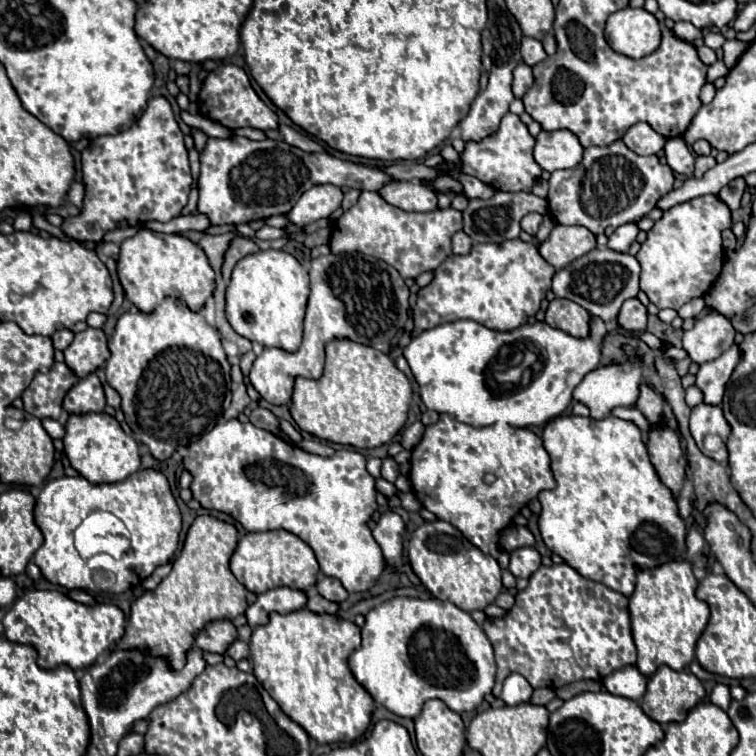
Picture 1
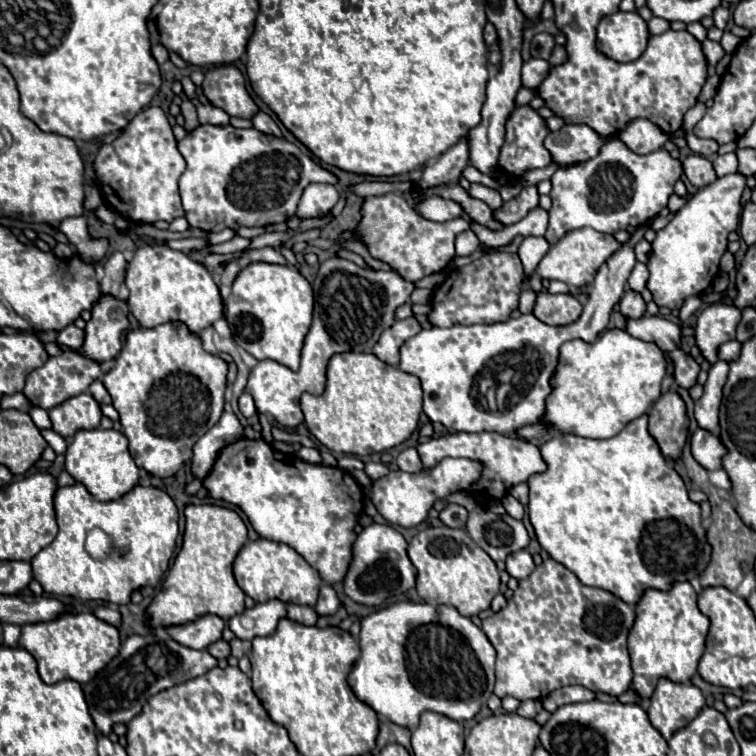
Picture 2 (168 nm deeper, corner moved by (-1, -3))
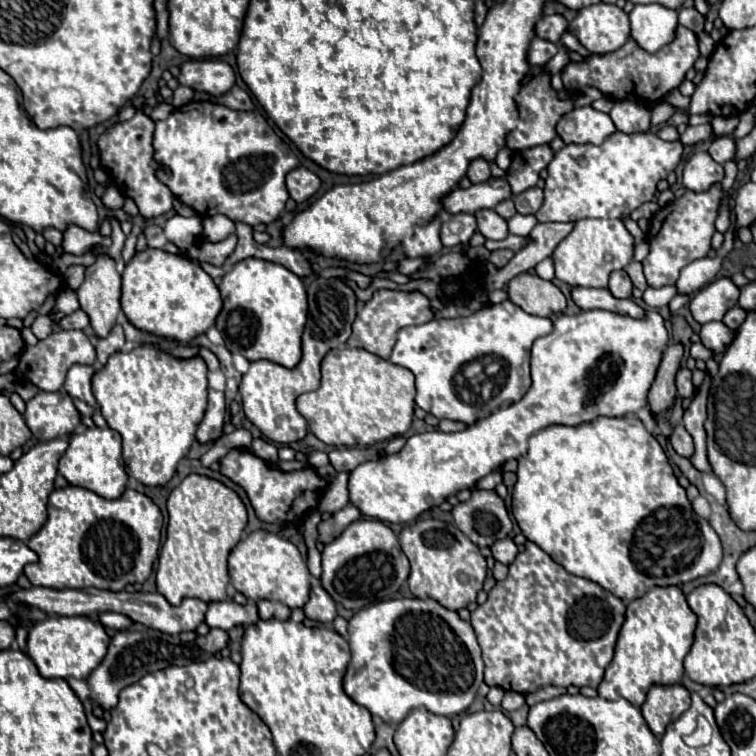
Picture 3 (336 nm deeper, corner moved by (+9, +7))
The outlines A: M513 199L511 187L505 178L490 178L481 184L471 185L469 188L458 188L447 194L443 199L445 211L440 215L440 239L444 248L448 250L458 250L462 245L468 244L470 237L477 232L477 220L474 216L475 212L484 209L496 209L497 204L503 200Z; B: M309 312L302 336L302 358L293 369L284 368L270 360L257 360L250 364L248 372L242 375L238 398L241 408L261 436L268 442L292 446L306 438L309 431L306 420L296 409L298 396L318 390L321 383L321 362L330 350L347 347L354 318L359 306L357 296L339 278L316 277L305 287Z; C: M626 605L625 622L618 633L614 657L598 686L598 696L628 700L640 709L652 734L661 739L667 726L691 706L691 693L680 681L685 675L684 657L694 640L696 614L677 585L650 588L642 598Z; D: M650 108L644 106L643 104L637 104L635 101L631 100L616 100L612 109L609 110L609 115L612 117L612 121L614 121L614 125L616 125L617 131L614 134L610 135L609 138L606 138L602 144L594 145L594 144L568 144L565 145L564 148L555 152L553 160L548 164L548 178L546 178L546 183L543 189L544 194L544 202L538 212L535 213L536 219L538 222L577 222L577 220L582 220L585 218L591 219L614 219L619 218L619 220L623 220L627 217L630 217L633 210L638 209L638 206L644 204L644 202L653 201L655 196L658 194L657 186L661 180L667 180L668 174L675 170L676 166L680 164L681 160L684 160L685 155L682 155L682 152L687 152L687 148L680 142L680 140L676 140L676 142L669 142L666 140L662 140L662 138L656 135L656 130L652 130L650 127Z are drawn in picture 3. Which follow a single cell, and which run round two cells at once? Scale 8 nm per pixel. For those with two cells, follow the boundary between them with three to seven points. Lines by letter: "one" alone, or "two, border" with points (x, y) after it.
A: two, border (444, 211), (459, 212), (473, 214)
B: one
C: two, border (679, 683), (653, 685), (648, 690), (640, 708)
D: two, border (651, 130), (632, 133), (625, 133), (621, 130), (617, 131)

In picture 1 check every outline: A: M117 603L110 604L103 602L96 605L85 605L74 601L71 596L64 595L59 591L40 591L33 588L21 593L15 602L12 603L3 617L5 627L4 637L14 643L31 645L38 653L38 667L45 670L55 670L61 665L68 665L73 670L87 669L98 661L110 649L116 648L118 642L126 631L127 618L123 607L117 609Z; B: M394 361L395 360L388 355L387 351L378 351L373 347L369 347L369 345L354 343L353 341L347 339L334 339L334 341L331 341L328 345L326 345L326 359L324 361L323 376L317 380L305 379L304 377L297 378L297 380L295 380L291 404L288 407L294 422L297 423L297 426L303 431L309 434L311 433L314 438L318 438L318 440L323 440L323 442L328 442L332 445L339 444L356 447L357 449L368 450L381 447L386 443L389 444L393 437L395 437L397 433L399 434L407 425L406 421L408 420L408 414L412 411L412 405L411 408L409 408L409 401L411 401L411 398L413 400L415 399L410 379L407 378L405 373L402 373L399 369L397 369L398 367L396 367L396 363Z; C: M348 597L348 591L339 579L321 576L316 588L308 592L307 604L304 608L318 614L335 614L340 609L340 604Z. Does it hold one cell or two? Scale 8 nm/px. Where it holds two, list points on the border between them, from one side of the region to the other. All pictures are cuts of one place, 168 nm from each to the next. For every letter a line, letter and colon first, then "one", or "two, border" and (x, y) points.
A: one
B: one
C: two, border (316, 588), (324, 598), (339, 604)

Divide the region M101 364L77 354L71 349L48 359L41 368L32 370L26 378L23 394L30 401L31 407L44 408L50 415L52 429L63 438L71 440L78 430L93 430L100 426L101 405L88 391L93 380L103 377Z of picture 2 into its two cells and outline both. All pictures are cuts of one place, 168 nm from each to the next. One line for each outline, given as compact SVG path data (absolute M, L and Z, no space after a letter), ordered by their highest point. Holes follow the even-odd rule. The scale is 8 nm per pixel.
M71 349L66 350L58 356L48 359L46 364L41 365L41 368L36 368L28 374L23 394L30 401L31 407L38 406L47 411L52 410L68 398L87 392L93 380L101 379L103 371L100 369L100 365Z
M82 392L68 398L62 404L48 411L52 429L63 438L71 440L78 430L93 430L100 426L102 418L101 405L90 394Z

